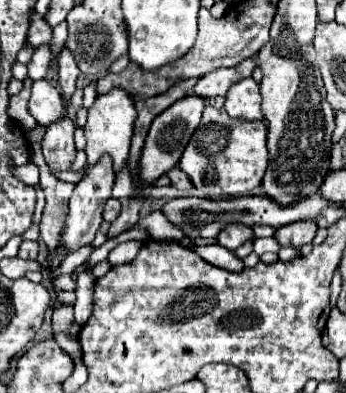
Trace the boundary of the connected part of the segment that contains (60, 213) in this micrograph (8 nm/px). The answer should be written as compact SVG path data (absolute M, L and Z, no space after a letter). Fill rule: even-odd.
M32 143L32 163L40 169L40 189L46 193L46 207L42 213L42 223L40 223L40 239L48 245L50 251L54 251L60 245L60 235L64 229L66 213L68 213L69 199L75 188L75 184L58 181L54 179L50 167L46 167L42 153L42 143Z

